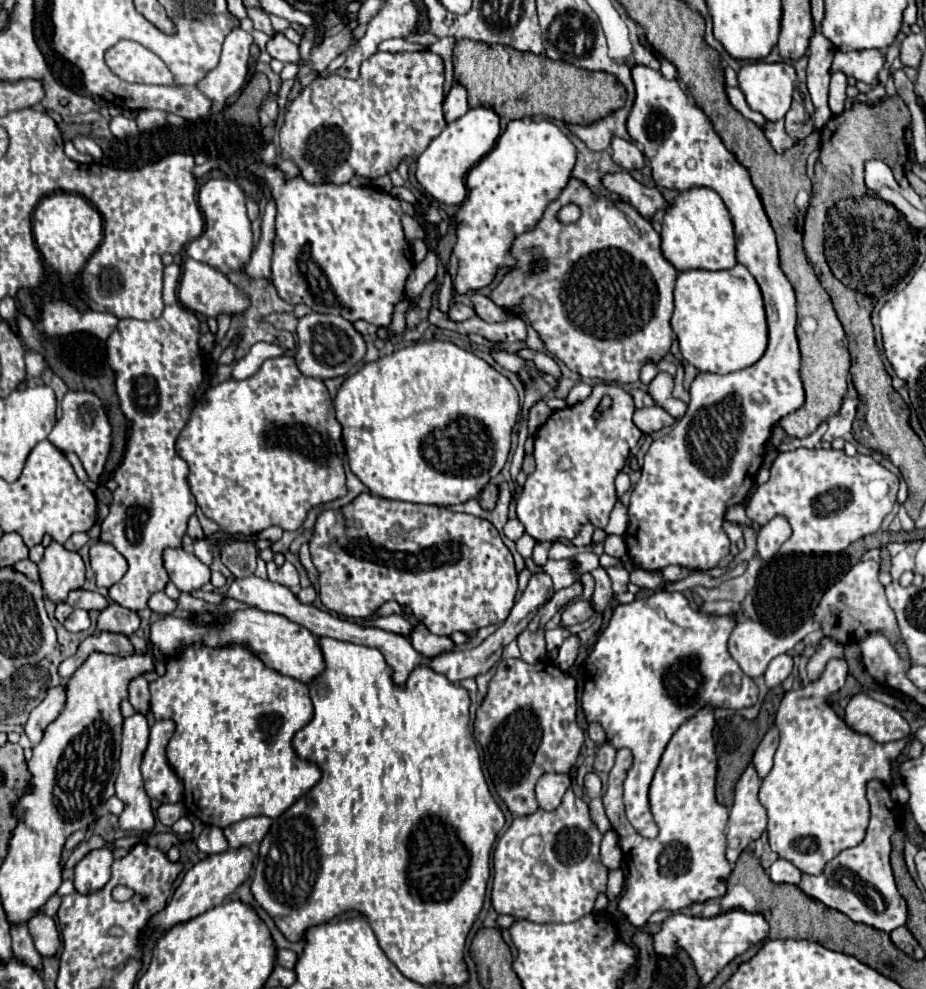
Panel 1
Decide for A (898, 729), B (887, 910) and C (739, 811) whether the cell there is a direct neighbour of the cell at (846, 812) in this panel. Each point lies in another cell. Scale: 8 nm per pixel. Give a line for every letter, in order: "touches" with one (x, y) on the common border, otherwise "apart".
A: touches (872, 737)
B: touches (865, 830)
C: touches (762, 805)

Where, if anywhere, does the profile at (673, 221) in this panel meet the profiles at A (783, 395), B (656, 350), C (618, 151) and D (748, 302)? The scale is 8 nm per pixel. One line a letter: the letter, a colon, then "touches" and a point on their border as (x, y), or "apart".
A: touches (725, 207)
B: touches (663, 254)
C: apart
D: touches (708, 269)

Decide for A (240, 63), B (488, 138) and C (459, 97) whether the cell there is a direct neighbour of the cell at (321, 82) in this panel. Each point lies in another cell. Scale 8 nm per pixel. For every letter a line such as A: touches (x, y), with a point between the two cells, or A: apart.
A: apart
B: touches (431, 141)
C: touches (443, 110)

